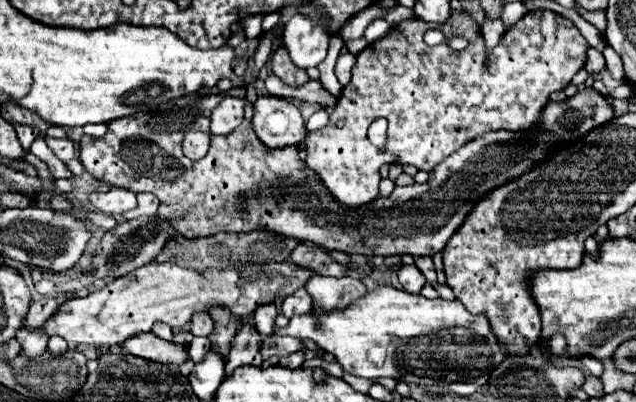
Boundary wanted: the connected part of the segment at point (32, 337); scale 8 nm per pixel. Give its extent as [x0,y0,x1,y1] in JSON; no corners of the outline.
[17,326,49,358]

